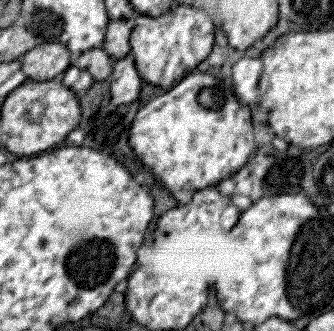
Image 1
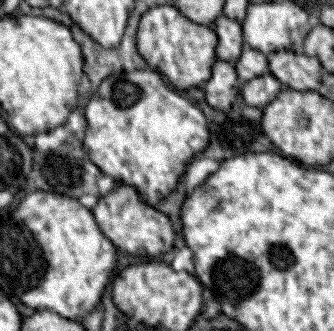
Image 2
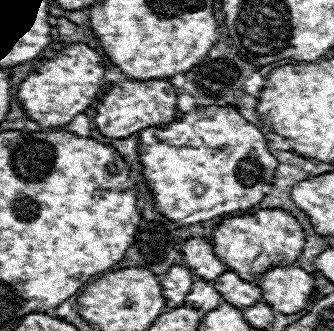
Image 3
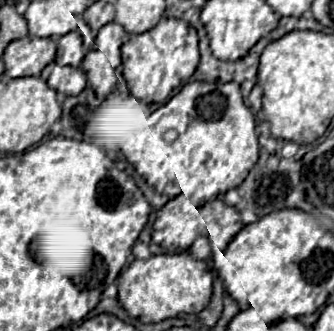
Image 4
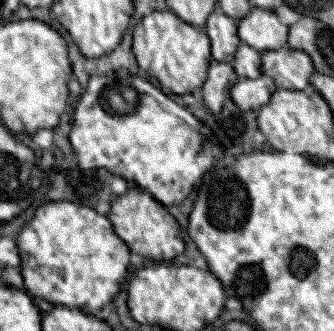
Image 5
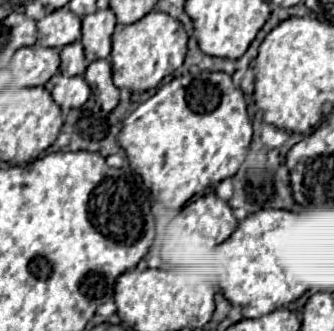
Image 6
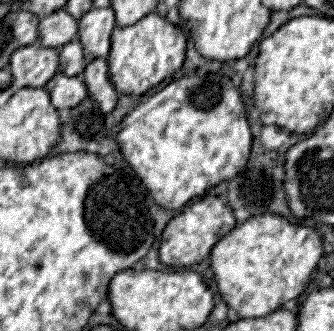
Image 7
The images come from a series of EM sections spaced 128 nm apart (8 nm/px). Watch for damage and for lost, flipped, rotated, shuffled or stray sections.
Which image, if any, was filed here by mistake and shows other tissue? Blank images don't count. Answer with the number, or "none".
none

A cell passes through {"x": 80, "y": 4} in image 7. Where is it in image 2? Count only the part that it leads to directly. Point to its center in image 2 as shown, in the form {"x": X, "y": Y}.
{"x": 235, "y": 9}

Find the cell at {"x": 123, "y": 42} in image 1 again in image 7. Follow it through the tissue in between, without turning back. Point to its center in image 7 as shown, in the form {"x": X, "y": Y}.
{"x": 95, "y": 26}

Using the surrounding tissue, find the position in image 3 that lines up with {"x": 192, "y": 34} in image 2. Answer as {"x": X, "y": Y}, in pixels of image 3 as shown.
{"x": 261, "y": 261}

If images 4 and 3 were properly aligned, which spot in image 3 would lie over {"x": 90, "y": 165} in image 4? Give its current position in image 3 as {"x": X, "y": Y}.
{"x": 119, "y": 216}

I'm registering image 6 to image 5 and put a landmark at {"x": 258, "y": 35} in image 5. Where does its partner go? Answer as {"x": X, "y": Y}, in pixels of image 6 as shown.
{"x": 64, "y": 33}

